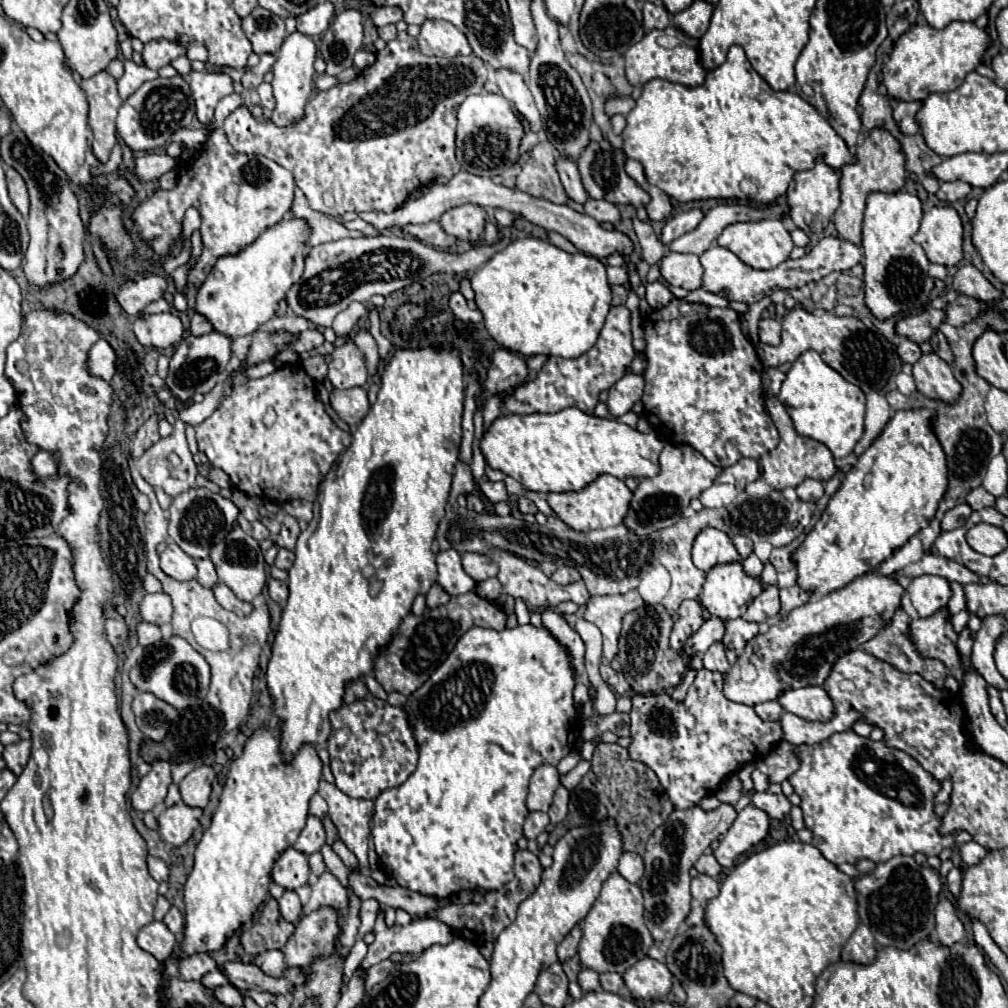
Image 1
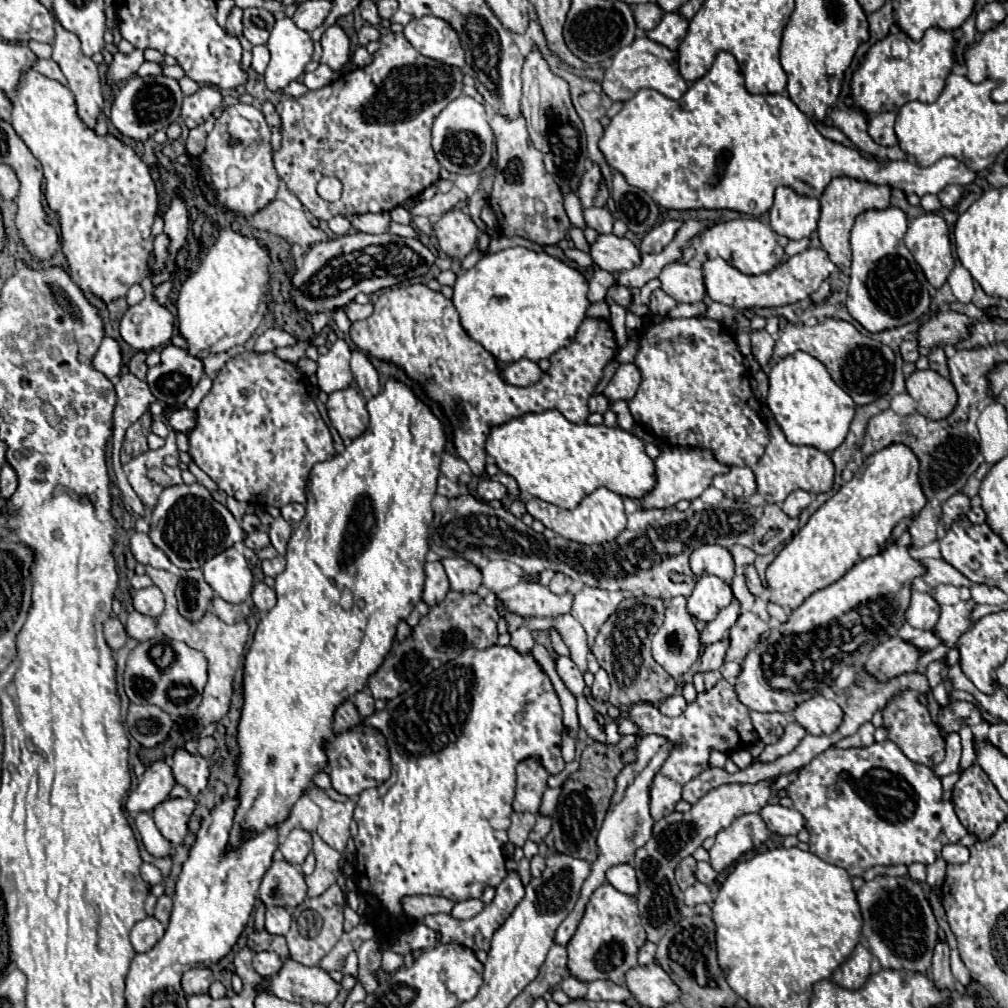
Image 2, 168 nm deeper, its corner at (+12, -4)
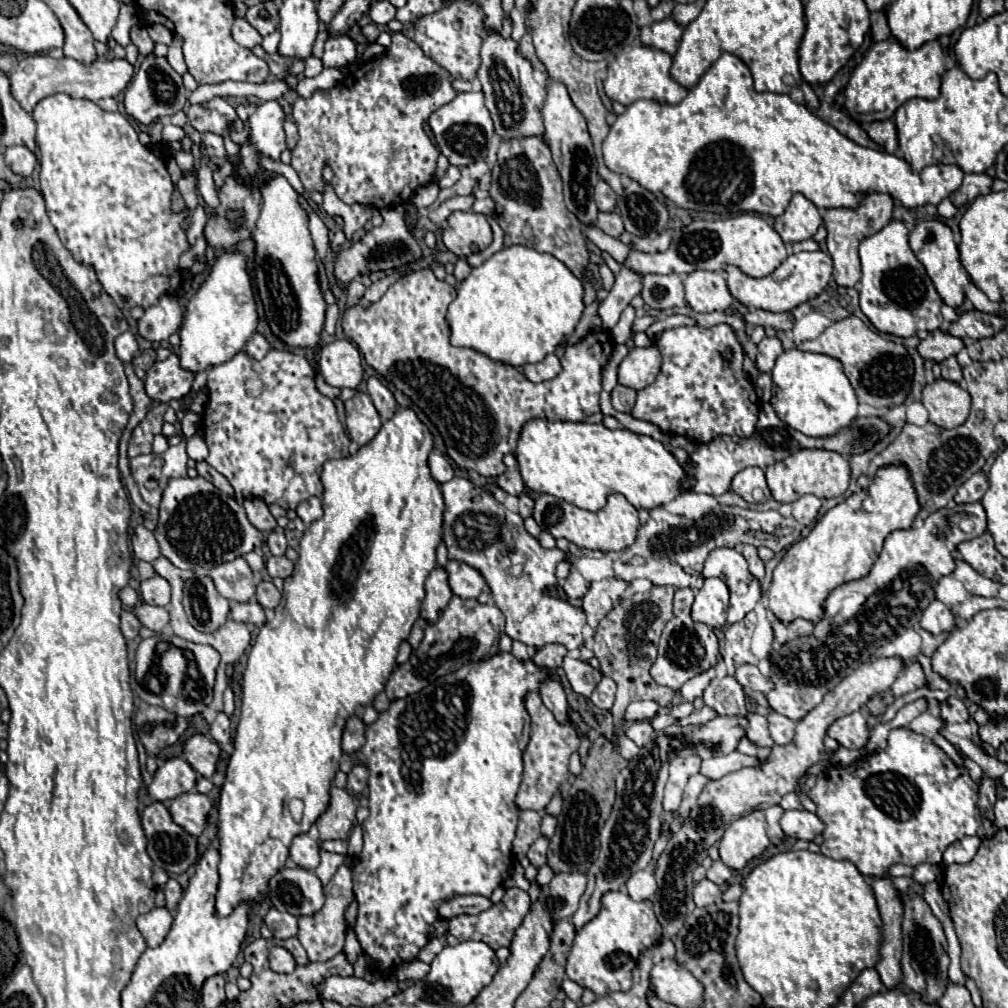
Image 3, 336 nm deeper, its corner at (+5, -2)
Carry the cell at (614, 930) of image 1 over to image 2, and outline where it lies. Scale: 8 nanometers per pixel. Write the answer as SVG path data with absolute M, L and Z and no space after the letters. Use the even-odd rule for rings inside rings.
M604 883L592 893L584 917L568 943L568 971L586 983L594 979L612 979L624 985L624 973L638 965L636 953L644 941L646 933L638 917L636 897L620 893L610 883Z

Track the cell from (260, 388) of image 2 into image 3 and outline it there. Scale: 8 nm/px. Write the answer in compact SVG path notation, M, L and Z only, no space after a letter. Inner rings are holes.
M273 349L257 361L241 351L229 363L209 369L207 387L209 403L203 413L203 437L209 447L207 463L227 477L235 489L235 497L257 497L267 505L277 503L283 509L295 509L311 495L323 495L323 463L335 457L347 457L351 441L337 417L335 403L317 391L315 369L305 355Z

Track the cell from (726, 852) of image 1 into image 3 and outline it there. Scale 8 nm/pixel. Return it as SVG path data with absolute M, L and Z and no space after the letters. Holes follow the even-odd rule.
M775 805L763 811L753 811L733 821L725 829L723 839L719 841L721 861L731 869L743 869L749 859L759 857L769 845L781 843L783 841L783 831L779 827L781 815L783 809ZM769 823L775 823L775 827L769 829Z

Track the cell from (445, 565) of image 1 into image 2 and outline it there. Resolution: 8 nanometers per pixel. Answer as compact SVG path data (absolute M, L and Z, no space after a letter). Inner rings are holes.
M434 561L434 563L426 563L424 565L424 573L426 573L426 585L424 585L424 595L422 599L434 607L438 605L446 593L450 591L450 581L446 577L446 571L442 567L440 561Z

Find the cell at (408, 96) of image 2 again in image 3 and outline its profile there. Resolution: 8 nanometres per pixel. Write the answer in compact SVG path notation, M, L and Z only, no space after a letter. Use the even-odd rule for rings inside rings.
M395 33L391 47L381 57L361 65L361 71L357 69L347 79L343 79L343 83L329 91L317 91L309 99L295 99L293 119L299 127L299 143L291 151L291 167L297 171L303 187L313 193L323 191L321 169L325 163L329 163L335 173L331 185L337 197L347 205L361 203L385 209L407 203L417 187L433 181L439 157L437 147L425 131L425 123L437 107L449 103L455 95L457 91L451 87L451 75L425 57L417 43L413 43L403 33Z

